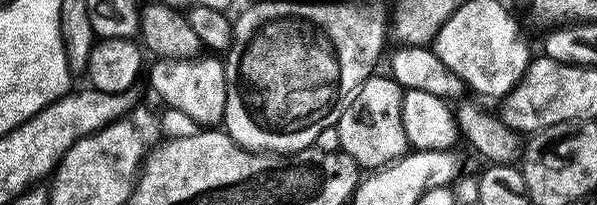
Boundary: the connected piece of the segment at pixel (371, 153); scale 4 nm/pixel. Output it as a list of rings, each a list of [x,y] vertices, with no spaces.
[[[373,75],[361,83],[340,113],[340,121],[335,128],[341,140],[341,150],[365,170],[375,171],[390,165],[409,152],[406,129],[402,127],[403,98],[404,90],[393,77]]]

